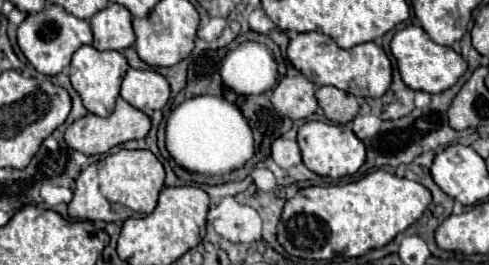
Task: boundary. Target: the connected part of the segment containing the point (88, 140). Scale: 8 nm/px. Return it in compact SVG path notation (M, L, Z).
M118 96L116 110L108 118L102 118L102 116L96 116L96 114L86 114L84 118L72 122L66 128L64 140L66 140L66 144L70 148L74 148L74 150L78 150L78 152L82 152L86 156L92 156L92 154L110 152L110 148L114 148L114 146L118 146L122 142L144 138L148 132L150 132L150 118L144 112L140 112L138 108L130 106L124 98Z

